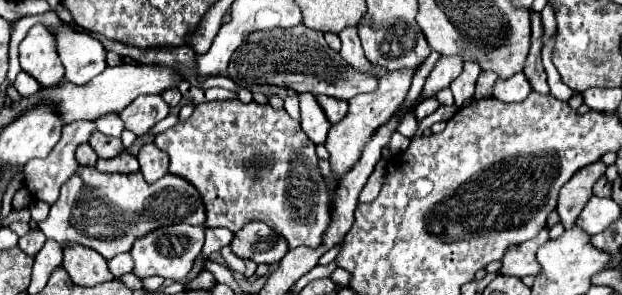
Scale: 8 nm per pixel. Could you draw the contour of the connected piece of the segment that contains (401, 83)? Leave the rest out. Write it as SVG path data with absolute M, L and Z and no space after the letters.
M401 68L401 70L393 70L393 72L383 74L379 78L379 86L373 92L359 94L359 96L351 98L347 116L341 122L331 126L327 142L325 142L325 148L331 154L331 168L335 172L335 178L327 180L331 186L331 194L333 194L339 178L359 160L359 154L361 154L365 142L371 140L371 134L375 134L375 130L379 126L383 126L383 122L387 122L391 118L391 114L395 114L395 110L403 104L407 92L411 88L411 80L413 80L415 72L417 72L417 68Z

